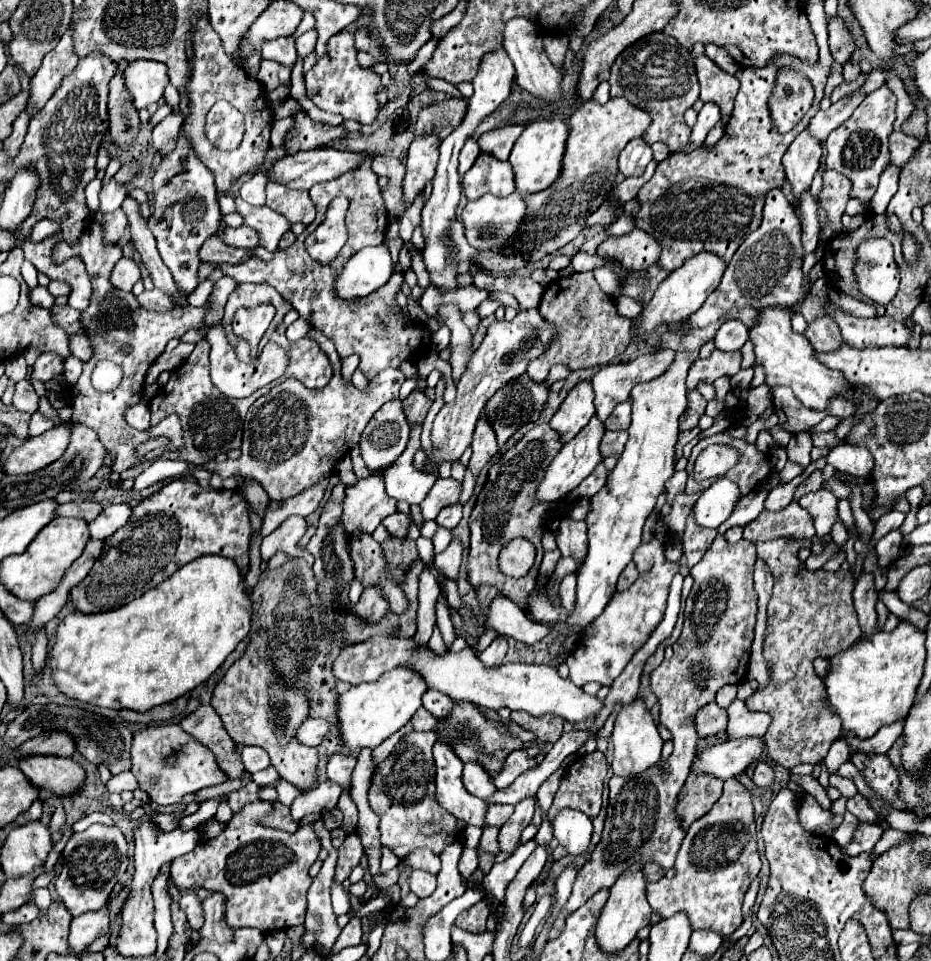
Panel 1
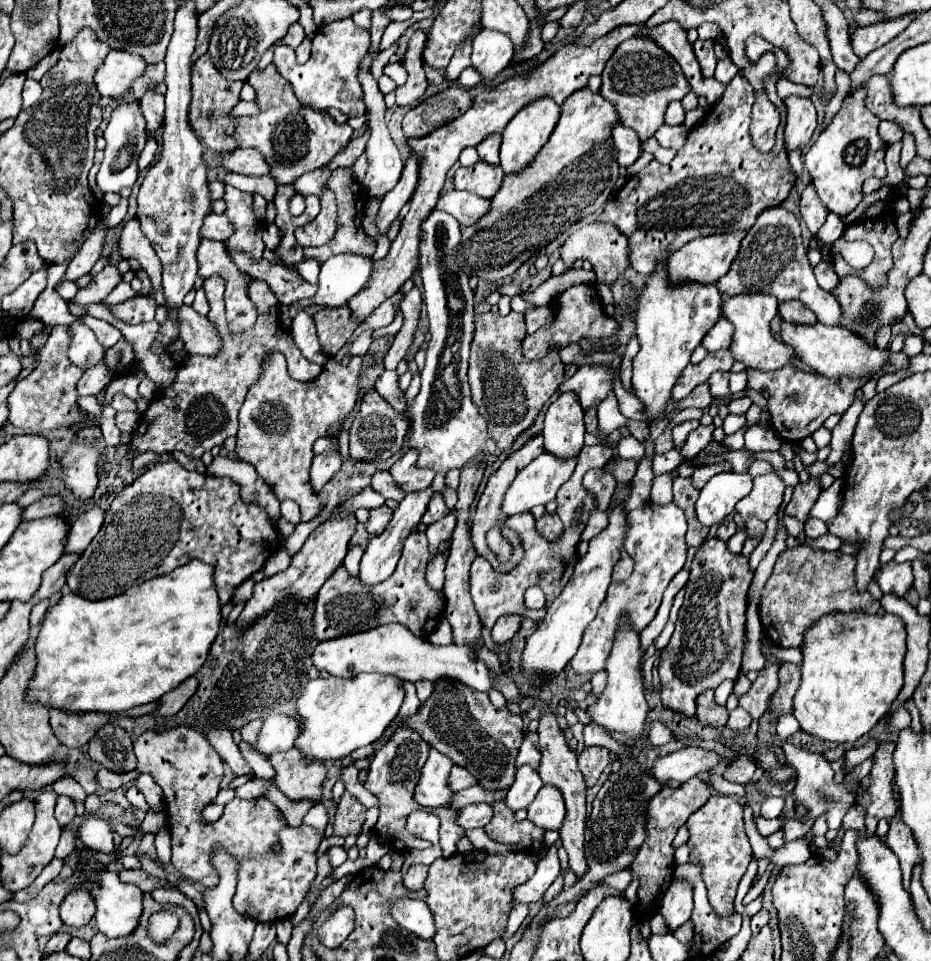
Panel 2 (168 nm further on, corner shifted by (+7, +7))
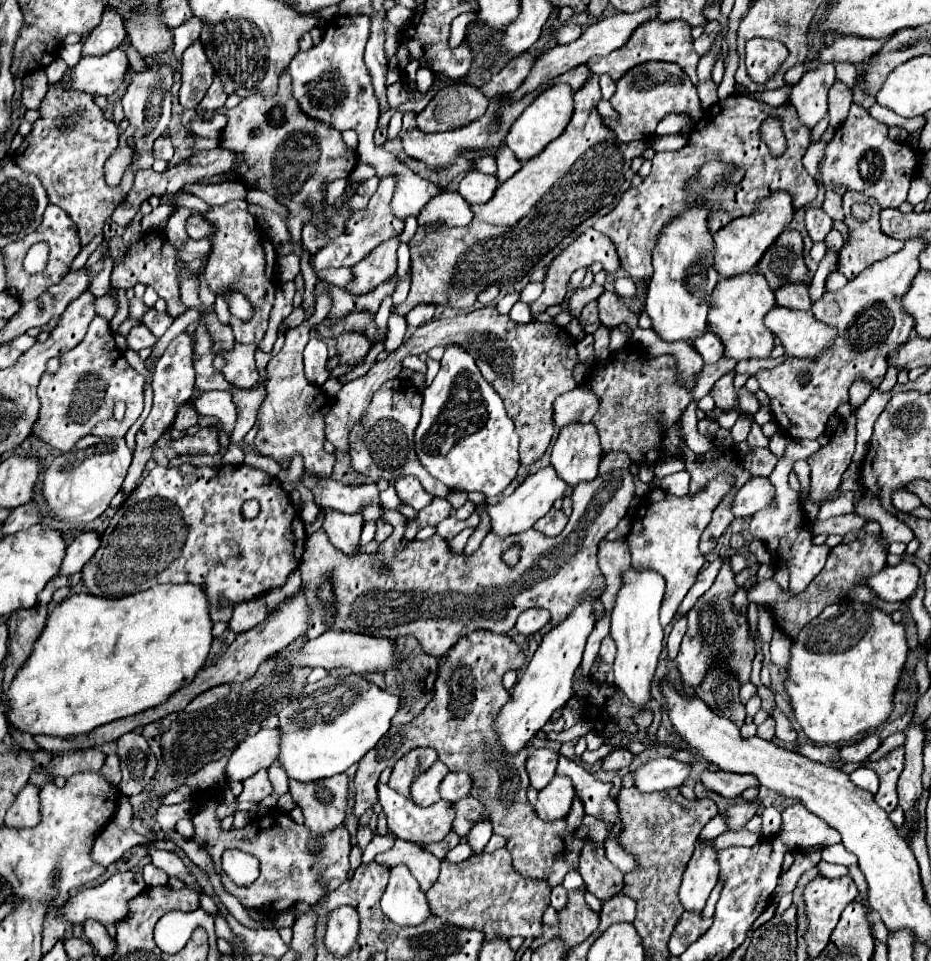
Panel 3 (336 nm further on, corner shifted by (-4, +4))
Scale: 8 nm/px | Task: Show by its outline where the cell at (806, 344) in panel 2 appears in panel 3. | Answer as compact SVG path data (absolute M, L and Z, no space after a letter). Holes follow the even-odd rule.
M779 305L767 313L765 325L791 357L817 359L837 335L835 327L819 323L811 311L791 311Z

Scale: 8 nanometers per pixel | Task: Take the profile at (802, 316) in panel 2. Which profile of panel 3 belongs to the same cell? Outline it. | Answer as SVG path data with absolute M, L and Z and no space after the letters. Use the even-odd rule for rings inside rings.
M803 283L783 285L781 289L775 291L775 297L777 297L777 305L787 307L787 309L795 309L795 311L809 311L813 305L809 291Z

